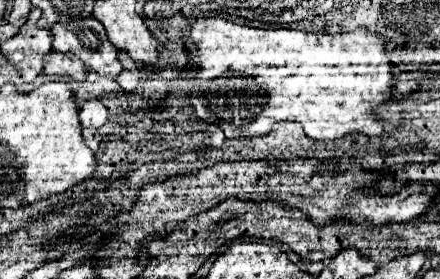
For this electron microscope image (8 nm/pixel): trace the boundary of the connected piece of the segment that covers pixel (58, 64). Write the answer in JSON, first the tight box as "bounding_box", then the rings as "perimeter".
{"bounding_box":[44,52,87,82],"perimeter":[[[51,52],[44,58],[44,74],[55,76],[69,76],[73,80],[83,82],[87,78],[87,68],[85,64],[71,56],[71,54],[61,54],[61,52]]]}

